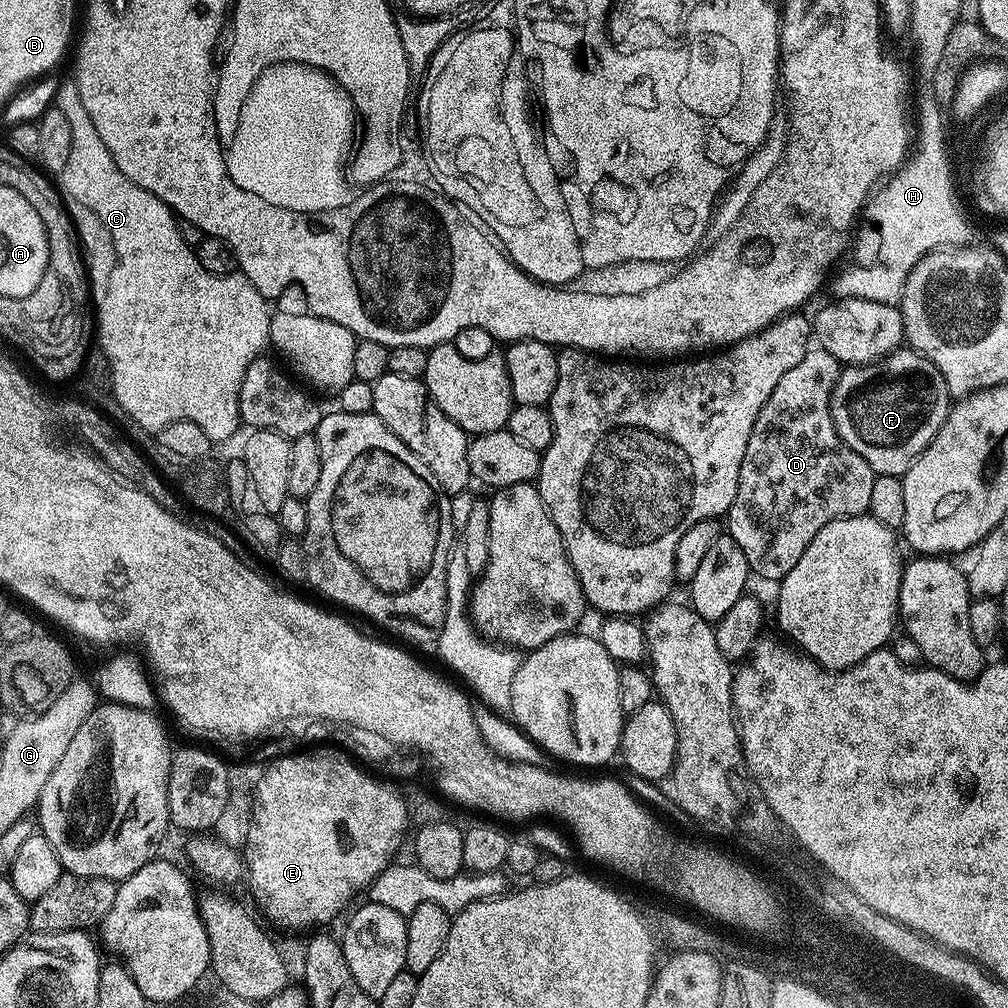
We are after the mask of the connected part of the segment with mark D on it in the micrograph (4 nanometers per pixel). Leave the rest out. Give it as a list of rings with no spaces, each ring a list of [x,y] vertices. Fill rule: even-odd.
[[[809,347],[806,358],[802,358],[802,362],[798,362],[798,366],[793,366],[779,380],[778,386],[774,386],[774,394],[770,394],[770,398],[766,398],[766,406],[762,406],[762,410],[754,422],[754,430],[750,430],[750,442],[746,442],[746,454],[742,458],[742,470],[738,474],[738,490],[734,494],[734,502],[730,506],[730,510],[726,514],[726,532],[727,535],[734,538],[734,542],[738,542],[738,546],[742,546],[742,554],[746,554],[749,569],[755,575],[757,572],[764,580],[779,582],[784,579],[786,574],[790,574],[790,570],[794,570],[798,558],[802,558],[802,554],[806,554],[806,546],[810,546],[814,534],[818,534],[818,530],[822,530],[822,526],[826,526],[838,518],[865,515],[870,506],[870,493],[874,486],[876,473],[872,471],[872,467],[868,465],[866,458],[862,458],[857,452],[844,445],[844,441],[836,433],[836,427],[830,414],[832,387],[836,379],[840,377],[841,367],[840,361],[836,360],[834,354],[830,354],[825,348]]]

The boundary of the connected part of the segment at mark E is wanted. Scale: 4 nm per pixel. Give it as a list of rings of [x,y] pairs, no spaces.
[[[320,746],[316,748],[317,752],[299,752],[299,750],[293,751],[291,755],[286,755],[282,757],[278,757],[276,760],[273,760],[271,763],[267,765],[261,771],[260,778],[256,782],[256,787],[254,789],[254,795],[252,797],[252,806],[250,809],[250,819],[248,821],[248,839],[245,840],[244,846],[242,849],[242,859],[246,865],[246,880],[249,880],[252,883],[252,896],[256,899],[256,904],[260,907],[259,915],[263,917],[265,921],[269,920],[270,923],[273,924],[276,928],[312,928],[308,930],[316,930],[319,924],[328,924],[332,919],[335,918],[336,915],[339,914],[340,911],[343,910],[344,907],[347,906],[348,903],[351,902],[352,899],[355,898],[356,895],[363,893],[365,889],[367,889],[368,885],[372,883],[374,877],[377,876],[382,869],[387,868],[389,864],[393,863],[397,859],[396,851],[400,848],[400,843],[404,840],[404,831],[410,828],[409,823],[409,805],[406,803],[404,805],[404,800],[399,796],[398,793],[395,792],[392,788],[387,788],[386,785],[383,784],[380,780],[375,780],[372,776],[367,776],[366,773],[363,772],[362,769],[359,768],[358,765],[355,764],[352,760],[347,760],[346,757],[343,756],[345,753],[343,751],[337,750],[332,746]]]

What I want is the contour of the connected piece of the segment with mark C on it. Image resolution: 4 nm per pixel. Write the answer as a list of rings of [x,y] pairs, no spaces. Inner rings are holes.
[[[68,78],[68,81],[64,80],[59,85],[54,106],[58,110],[62,110],[62,114],[66,114],[66,118],[70,121],[70,159],[67,160],[66,166],[62,166],[62,170],[58,174],[58,180],[60,180],[58,191],[60,199],[64,201],[65,208],[76,224],[76,234],[82,245],[82,255],[88,270],[90,300],[93,305],[96,303],[96,328],[100,331],[98,347],[106,354],[108,365],[112,371],[111,395],[133,419],[135,427],[144,428],[151,434],[162,430],[162,426],[166,426],[170,422],[189,420],[190,422],[198,422],[198,426],[202,426],[202,430],[206,430],[206,434],[213,442],[230,439],[235,434],[236,427],[241,427],[242,424],[238,403],[242,378],[248,367],[263,353],[260,351],[264,347],[267,349],[270,344],[268,335],[270,334],[273,313],[268,312],[269,301],[239,270],[233,270],[224,276],[215,276],[210,274],[210,270],[202,270],[202,262],[198,262],[195,247],[191,243],[187,244],[183,234],[180,233],[181,225],[178,223],[176,213],[167,208],[154,194],[150,194],[150,190],[142,190],[142,186],[130,182],[130,178],[126,178],[126,174],[122,174],[122,170],[118,170],[110,150],[106,150],[106,142],[102,142],[102,138],[98,138],[98,130],[94,127],[94,122],[90,118],[90,113],[86,111],[86,106],[82,104],[82,94],[78,94],[75,79]]]

